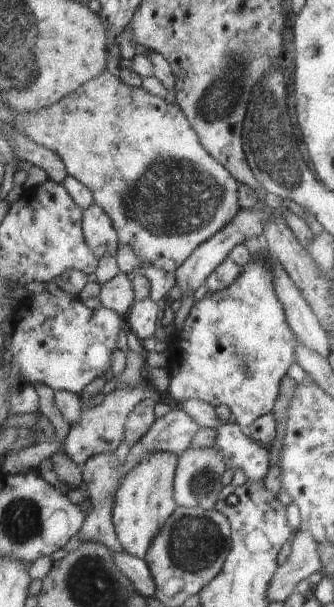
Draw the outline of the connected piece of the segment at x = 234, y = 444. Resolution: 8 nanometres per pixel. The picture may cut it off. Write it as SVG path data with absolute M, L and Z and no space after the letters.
M235 421L227 422L217 430L214 447L223 452L227 466L233 470L244 470L251 482L265 480L273 464L270 445L251 438L248 431Z

